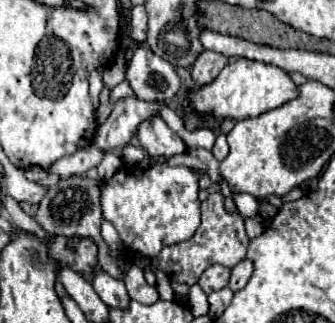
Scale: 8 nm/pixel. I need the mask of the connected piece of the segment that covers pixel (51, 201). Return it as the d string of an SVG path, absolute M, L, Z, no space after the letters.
M70 177L70 179L60 179L58 185L48 189L48 195L40 201L40 209L36 213L36 221L42 229L46 229L52 235L64 235L64 237L90 237L98 243L98 263L100 269L106 271L108 275L122 279L124 273L120 271L116 257L110 253L108 245L100 237L100 223L102 223L102 211L100 211L100 187L98 181L92 181L88 177Z

